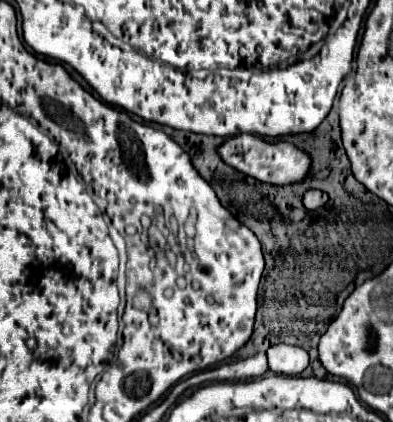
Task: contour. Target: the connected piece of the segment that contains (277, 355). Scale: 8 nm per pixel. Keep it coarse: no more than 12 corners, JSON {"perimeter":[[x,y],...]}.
{"perimeter":[[274,344],[268,364],[276,374],[300,374],[308,352],[300,346]]}

